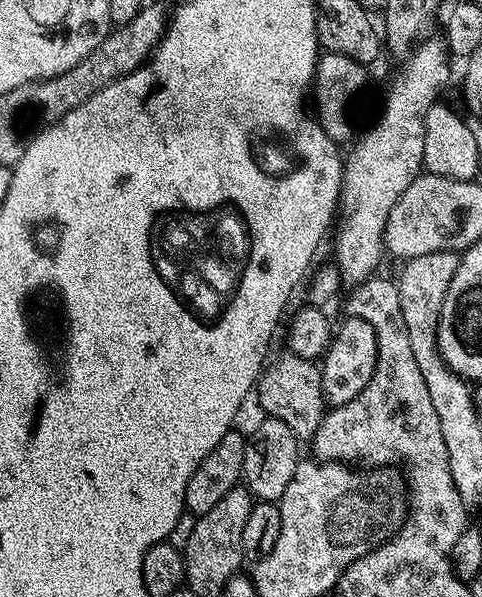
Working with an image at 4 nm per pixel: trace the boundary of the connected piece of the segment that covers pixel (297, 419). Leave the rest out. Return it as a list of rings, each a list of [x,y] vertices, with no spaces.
[[[284,351],[263,370],[256,384],[256,393],[260,395],[260,405],[267,416],[282,419],[298,439],[310,439],[318,431],[326,412],[324,392],[321,387],[319,366],[302,359],[293,353]]]

